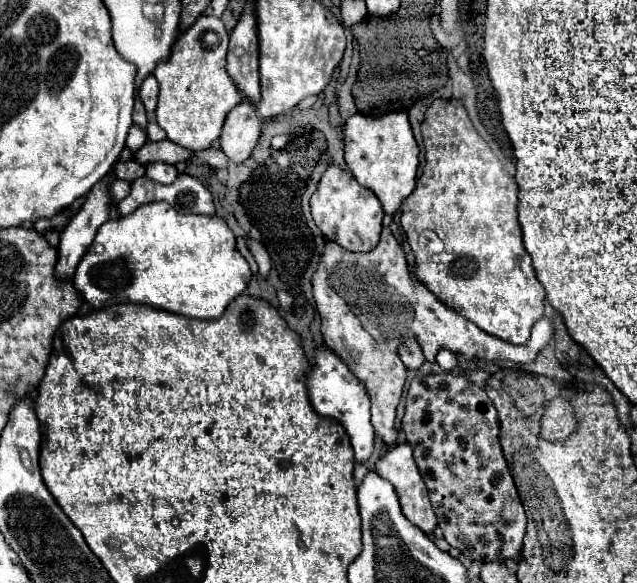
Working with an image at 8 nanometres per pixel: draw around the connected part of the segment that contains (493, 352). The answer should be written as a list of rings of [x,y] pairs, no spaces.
[[[383,227],[379,245],[369,253],[351,253],[343,247],[339,247],[333,241],[327,241],[325,253],[321,257],[319,269],[313,275],[313,297],[317,303],[317,311],[321,315],[321,333],[327,343],[327,347],[343,359],[353,375],[361,381],[363,387],[367,387],[367,395],[371,401],[371,423],[378,437],[388,445],[396,444],[399,431],[395,429],[395,411],[401,401],[403,385],[405,385],[405,365],[399,359],[399,347],[407,339],[417,339],[421,345],[425,359],[435,361],[435,355],[441,347],[451,349],[453,353],[461,353],[467,359],[505,359],[515,363],[531,363],[537,353],[549,343],[553,337],[553,325],[547,317],[539,319],[533,329],[531,337],[525,345],[509,345],[503,339],[497,339],[485,331],[481,331],[475,323],[465,319],[463,315],[457,315],[457,311],[449,309],[445,303],[441,303],[433,293],[429,293],[423,285],[419,285],[413,275],[409,273],[405,253],[397,239],[391,235],[389,227]]]

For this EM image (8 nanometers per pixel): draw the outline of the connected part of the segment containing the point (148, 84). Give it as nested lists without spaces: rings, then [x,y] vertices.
[[[149,75],[141,89],[139,89],[139,99],[143,101],[145,109],[147,109],[147,115],[153,115],[155,113],[155,107],[157,107],[157,97],[159,97],[159,85],[157,85],[157,79],[153,75]]]

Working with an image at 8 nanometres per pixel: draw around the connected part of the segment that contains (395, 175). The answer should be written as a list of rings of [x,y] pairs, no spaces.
[[[393,111],[383,117],[367,117],[355,113],[347,119],[343,129],[345,163],[359,185],[371,189],[383,205],[387,215],[395,215],[401,203],[413,193],[417,183],[419,147],[413,137],[407,111]]]

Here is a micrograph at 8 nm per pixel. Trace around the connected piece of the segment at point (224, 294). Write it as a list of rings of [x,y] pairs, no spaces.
[[[155,201],[141,205],[127,217],[107,221],[95,235],[93,249],[81,259],[73,275],[73,285],[81,299],[91,307],[103,307],[109,303],[139,303],[157,307],[175,315],[195,319],[217,319],[225,307],[247,289],[251,279],[249,263],[235,247],[235,235],[221,217],[207,215],[181,215],[169,203]]]

